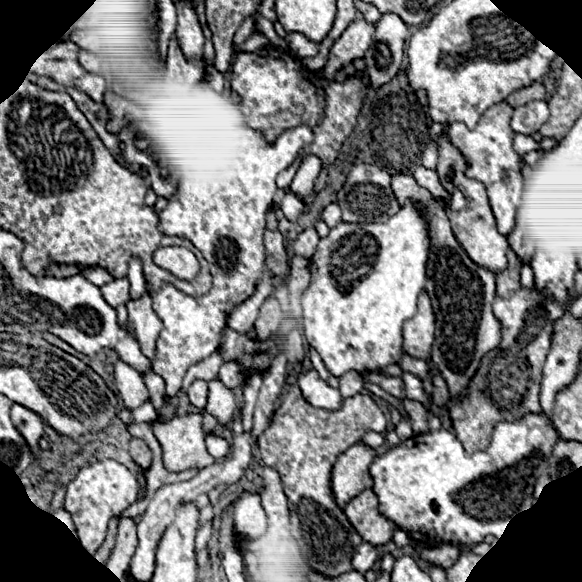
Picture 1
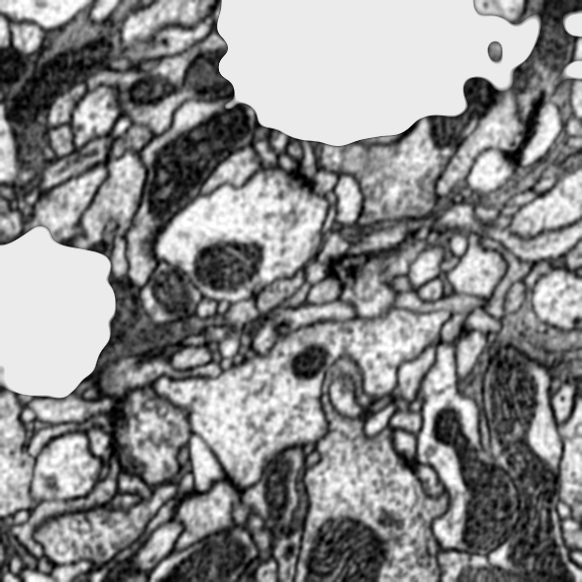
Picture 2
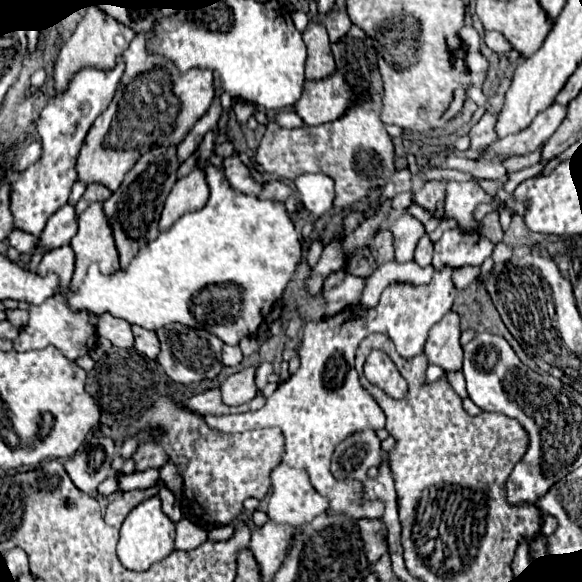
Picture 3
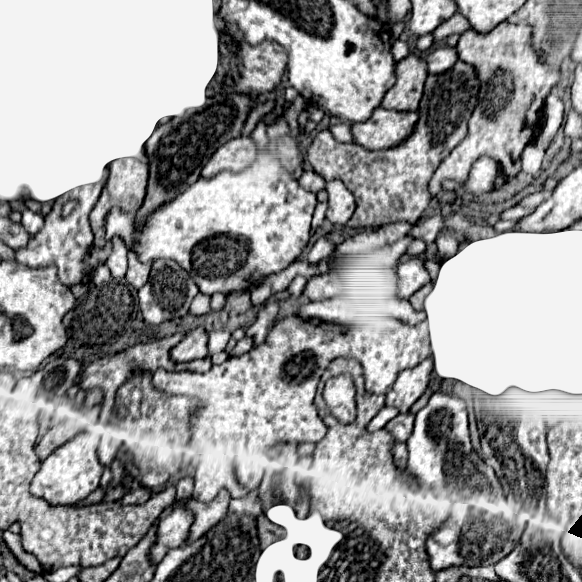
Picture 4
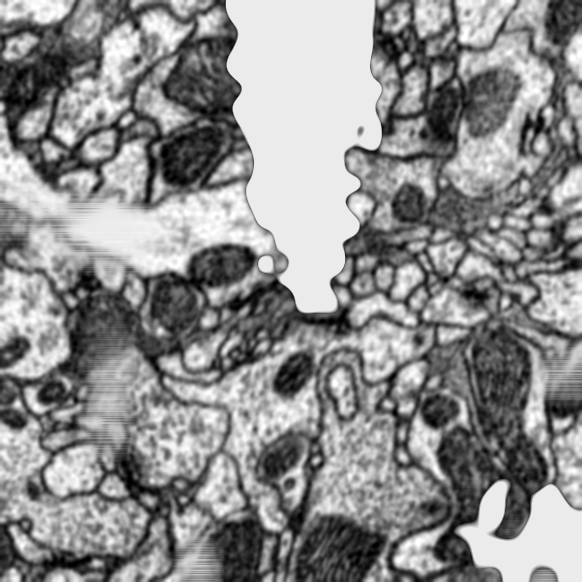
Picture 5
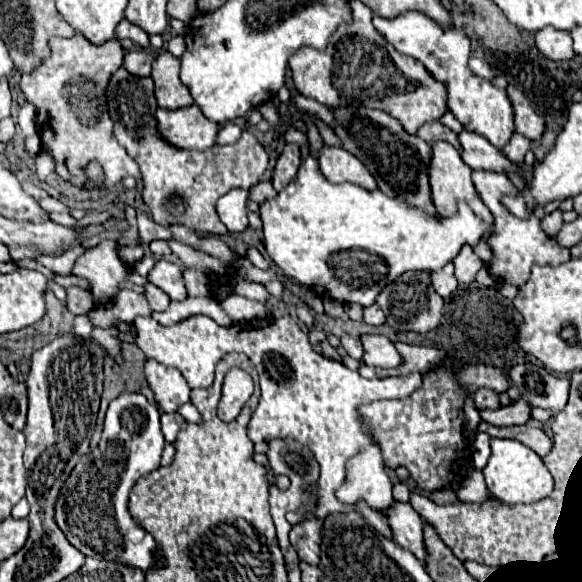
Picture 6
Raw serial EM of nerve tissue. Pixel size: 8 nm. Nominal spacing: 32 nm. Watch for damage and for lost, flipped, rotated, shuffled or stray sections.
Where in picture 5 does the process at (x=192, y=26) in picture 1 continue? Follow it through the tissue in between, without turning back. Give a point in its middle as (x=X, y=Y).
(x=187, y=524)

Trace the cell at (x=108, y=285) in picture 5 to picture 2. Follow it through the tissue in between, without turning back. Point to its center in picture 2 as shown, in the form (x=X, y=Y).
(x=117, y=263)

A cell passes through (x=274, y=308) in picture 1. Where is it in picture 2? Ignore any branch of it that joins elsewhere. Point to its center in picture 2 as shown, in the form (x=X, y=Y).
(x=329, y=289)

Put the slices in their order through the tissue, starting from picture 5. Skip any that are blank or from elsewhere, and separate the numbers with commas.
5, 3, 6, 4, 1, 2

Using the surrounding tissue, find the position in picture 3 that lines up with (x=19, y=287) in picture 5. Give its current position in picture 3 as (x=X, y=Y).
(x=35, y=366)

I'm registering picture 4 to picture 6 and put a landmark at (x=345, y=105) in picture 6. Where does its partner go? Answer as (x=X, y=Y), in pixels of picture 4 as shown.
(x=231, y=96)

